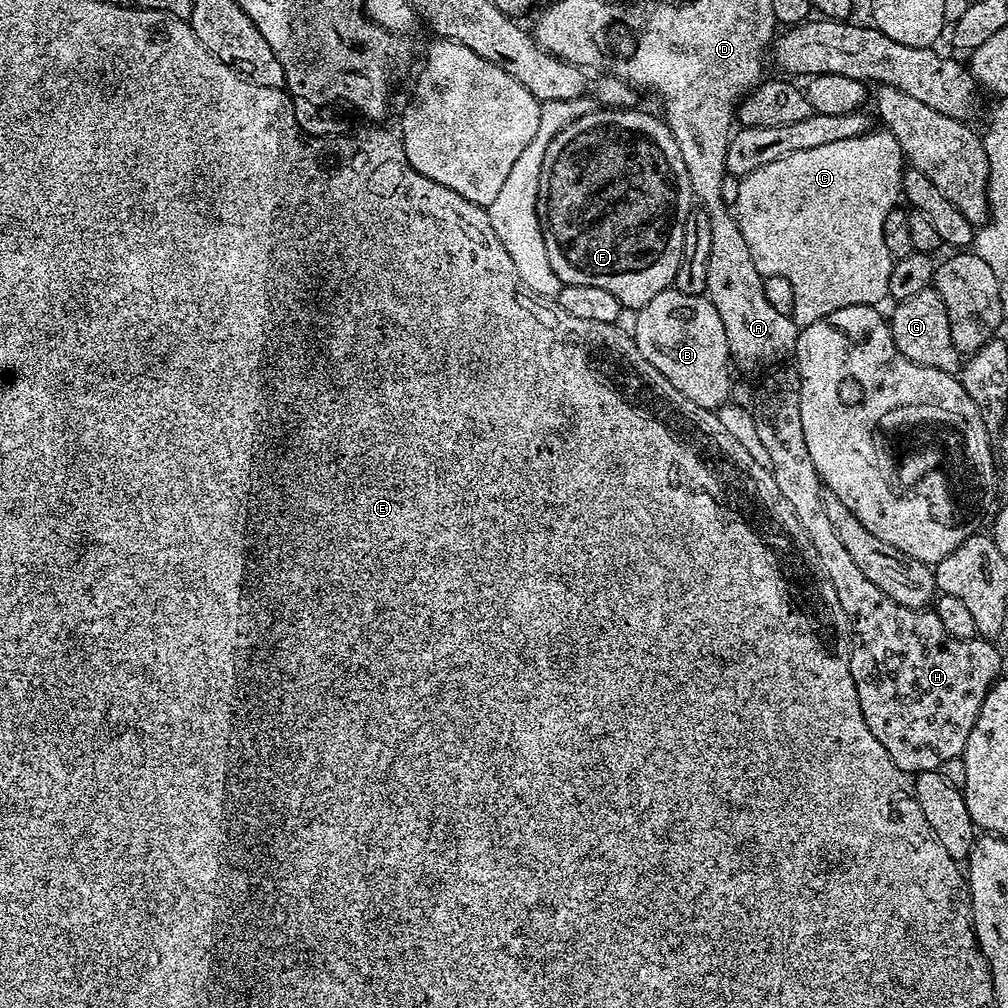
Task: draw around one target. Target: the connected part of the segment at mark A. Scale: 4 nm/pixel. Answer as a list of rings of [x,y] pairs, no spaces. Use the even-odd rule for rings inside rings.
[[[719,208],[710,220],[710,262],[706,265],[706,295],[726,326],[726,346],[735,371],[763,373],[787,361],[796,351],[798,325],[787,311],[779,312],[764,293],[765,277],[750,256],[737,218]]]

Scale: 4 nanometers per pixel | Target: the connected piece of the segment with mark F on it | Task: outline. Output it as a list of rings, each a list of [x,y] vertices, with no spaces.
[[[601,107],[570,122],[558,134],[554,134],[554,142],[546,150],[546,159],[542,161],[542,178],[538,182],[538,218],[542,226],[542,238],[546,238],[546,258],[550,258],[550,266],[554,274],[558,274],[561,285],[577,284],[578,286],[598,286],[602,290],[610,290],[614,298],[618,298],[621,308],[639,310],[658,294],[673,287],[678,274],[678,266],[682,262],[682,234],[686,226],[686,218],[694,207],[690,174],[686,174],[686,162],[682,162],[682,150],[678,150],[678,142],[667,124],[659,115],[651,116],[648,112],[640,112],[635,108]]]

